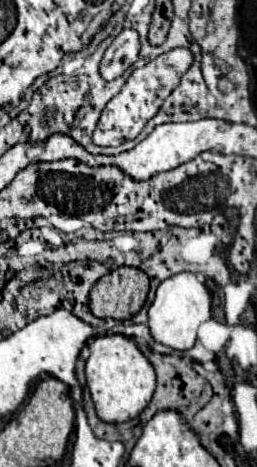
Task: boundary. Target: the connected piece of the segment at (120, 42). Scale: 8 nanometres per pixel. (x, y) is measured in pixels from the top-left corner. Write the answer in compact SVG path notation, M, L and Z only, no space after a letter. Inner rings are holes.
M124 28L114 42L108 46L102 62L100 62L100 74L104 80L114 80L122 76L140 54L140 38L136 30Z

